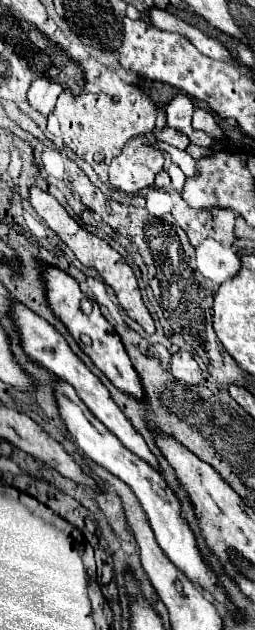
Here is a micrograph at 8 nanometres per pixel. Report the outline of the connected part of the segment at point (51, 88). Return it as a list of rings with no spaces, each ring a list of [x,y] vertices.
[[[36,78],[32,84],[30,84],[30,90],[28,90],[28,102],[34,110],[38,110],[40,114],[48,116],[52,114],[54,106],[56,106],[56,100],[60,96],[64,88],[52,80],[46,80],[46,78]]]

